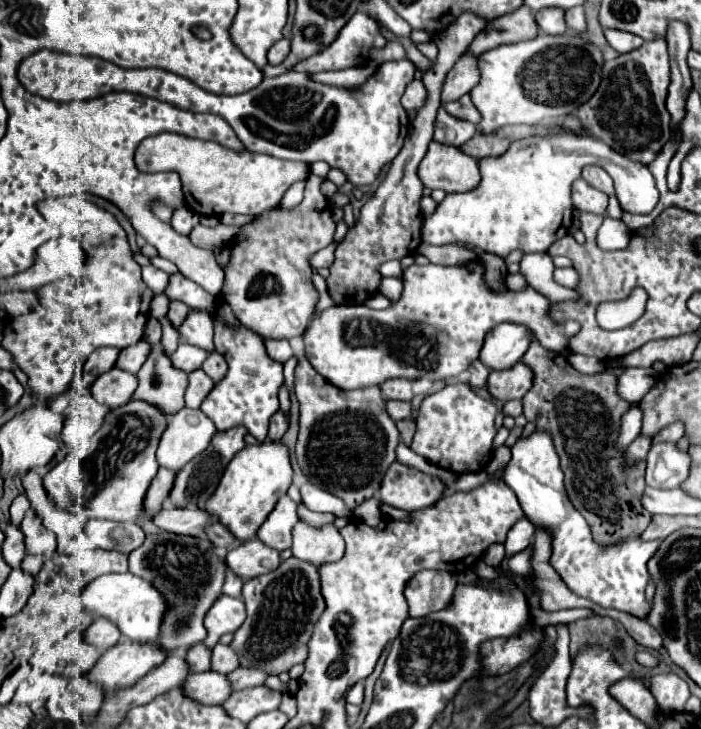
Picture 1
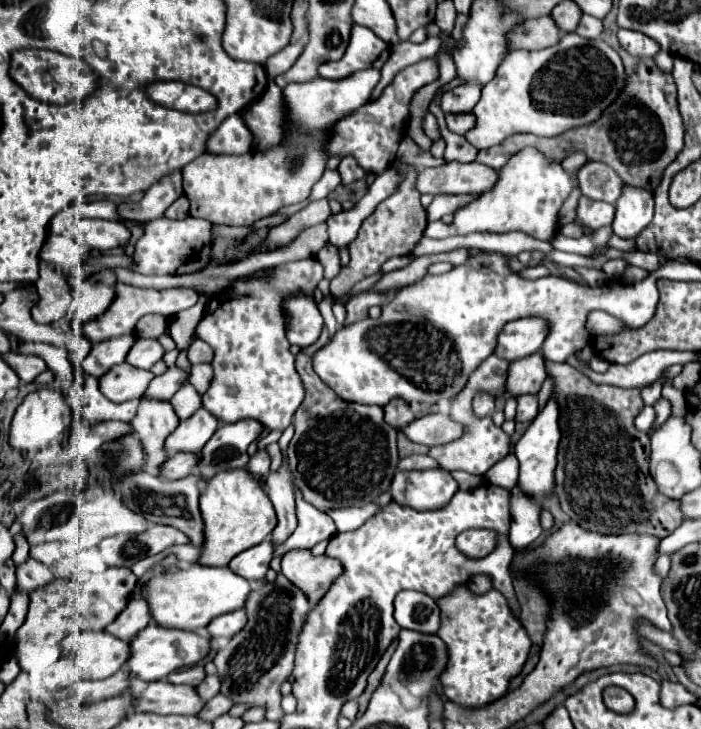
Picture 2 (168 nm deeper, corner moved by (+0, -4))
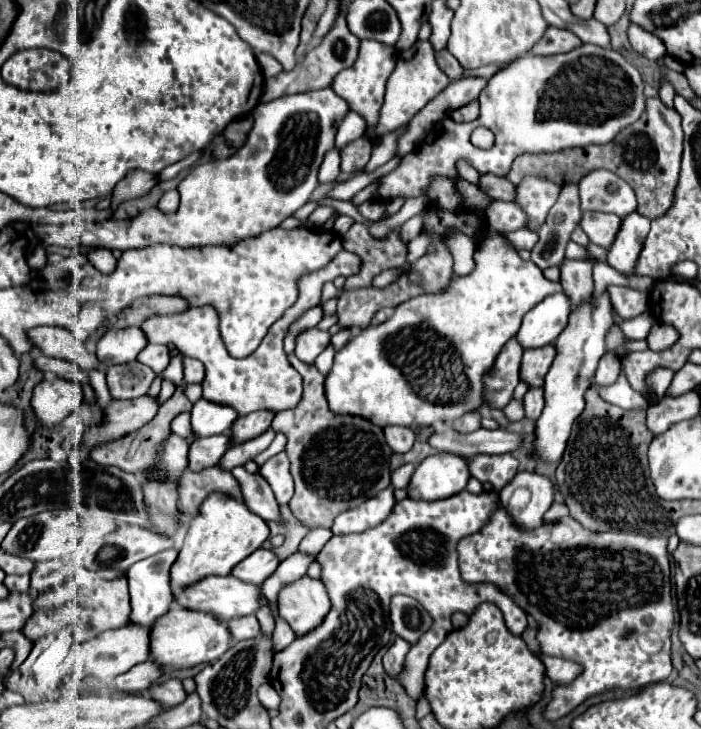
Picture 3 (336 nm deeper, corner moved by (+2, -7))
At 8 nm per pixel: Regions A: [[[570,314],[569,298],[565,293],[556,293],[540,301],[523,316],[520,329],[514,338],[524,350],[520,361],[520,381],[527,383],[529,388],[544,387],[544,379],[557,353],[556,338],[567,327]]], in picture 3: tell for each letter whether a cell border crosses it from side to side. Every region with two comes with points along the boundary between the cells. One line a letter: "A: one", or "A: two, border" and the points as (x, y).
A: two, border (555, 344), (548, 342), (542, 346), (523, 349)

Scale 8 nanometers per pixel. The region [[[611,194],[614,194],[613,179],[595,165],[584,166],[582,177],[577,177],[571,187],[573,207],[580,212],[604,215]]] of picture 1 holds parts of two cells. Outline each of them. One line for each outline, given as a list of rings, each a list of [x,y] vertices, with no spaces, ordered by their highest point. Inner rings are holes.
[[[587,165],[582,168],[582,177],[587,181],[593,188],[602,190],[607,195],[614,194],[614,183],[613,179],[603,168],[595,165]]]
[[[583,177],[573,181],[571,199],[574,209],[580,212],[604,215],[608,209],[608,195],[593,188]]]

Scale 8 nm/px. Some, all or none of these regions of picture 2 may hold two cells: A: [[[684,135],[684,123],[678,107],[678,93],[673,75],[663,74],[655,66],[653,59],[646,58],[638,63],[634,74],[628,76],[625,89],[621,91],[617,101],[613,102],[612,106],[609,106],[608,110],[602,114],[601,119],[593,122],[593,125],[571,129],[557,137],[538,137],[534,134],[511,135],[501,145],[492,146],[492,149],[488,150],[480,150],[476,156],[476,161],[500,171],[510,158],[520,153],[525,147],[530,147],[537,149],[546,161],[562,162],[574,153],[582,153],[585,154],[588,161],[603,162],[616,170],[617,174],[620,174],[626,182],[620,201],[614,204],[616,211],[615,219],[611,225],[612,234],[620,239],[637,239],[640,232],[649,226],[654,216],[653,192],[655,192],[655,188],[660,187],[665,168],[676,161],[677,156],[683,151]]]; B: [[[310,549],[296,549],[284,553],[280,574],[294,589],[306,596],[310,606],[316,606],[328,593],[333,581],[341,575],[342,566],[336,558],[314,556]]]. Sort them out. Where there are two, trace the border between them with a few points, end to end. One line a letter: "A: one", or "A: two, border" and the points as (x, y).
A: two, border (626, 185), (646, 189), (652, 193)
B: one

